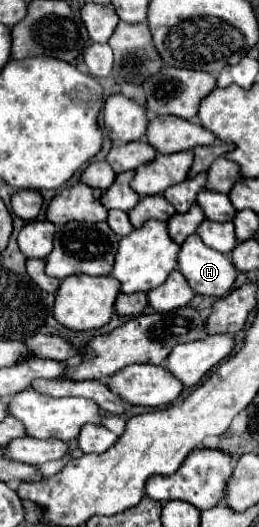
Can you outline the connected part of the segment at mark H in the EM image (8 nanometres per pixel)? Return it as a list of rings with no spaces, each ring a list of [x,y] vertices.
[[[190,235],[182,243],[178,269],[198,295],[224,297],[236,281],[236,269],[230,257],[206,247],[198,235]]]

